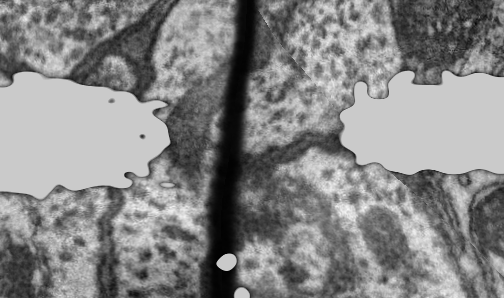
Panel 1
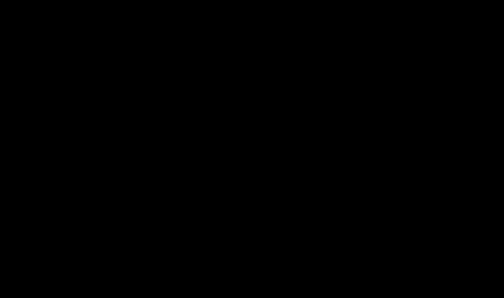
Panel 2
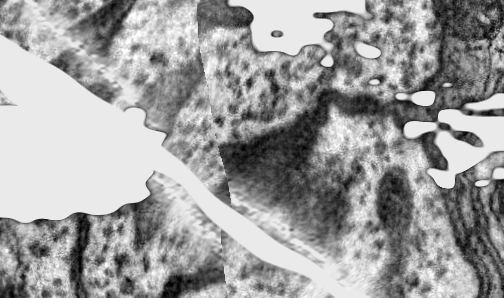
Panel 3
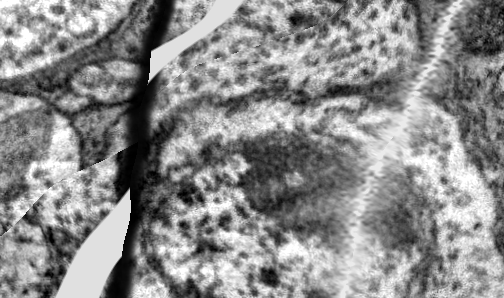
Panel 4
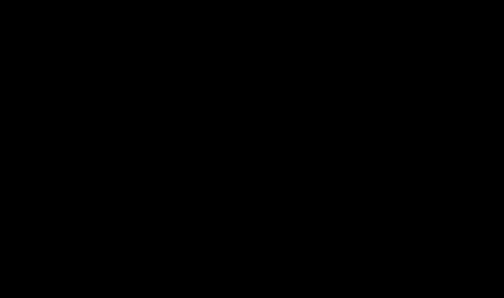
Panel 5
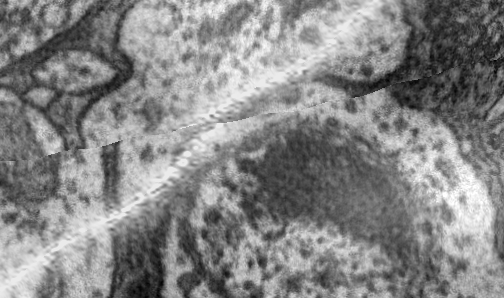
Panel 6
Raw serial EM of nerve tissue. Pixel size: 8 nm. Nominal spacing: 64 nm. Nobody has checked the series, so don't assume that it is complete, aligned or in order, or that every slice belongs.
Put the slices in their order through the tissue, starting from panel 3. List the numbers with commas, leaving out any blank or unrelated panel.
3, 1, 6, 4

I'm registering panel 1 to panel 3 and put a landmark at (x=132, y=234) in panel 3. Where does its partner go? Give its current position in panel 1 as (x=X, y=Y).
(x=179, y=205)

